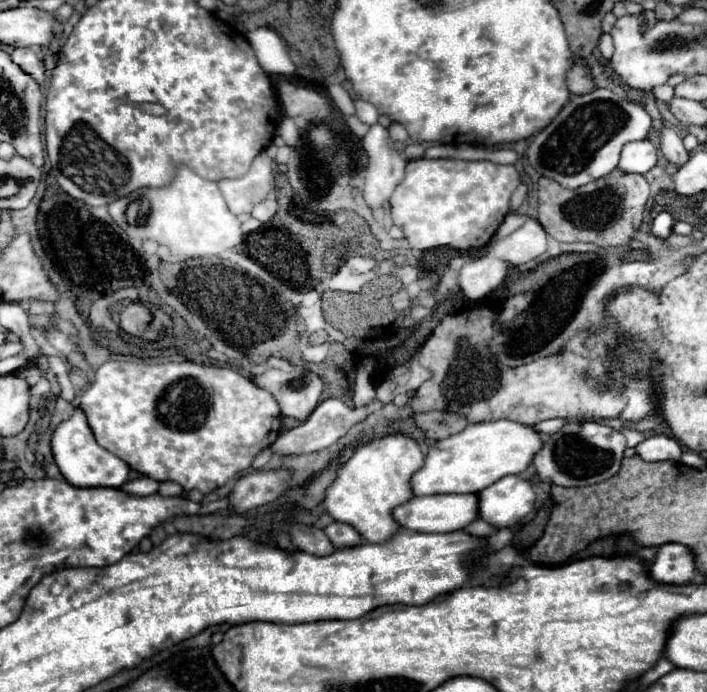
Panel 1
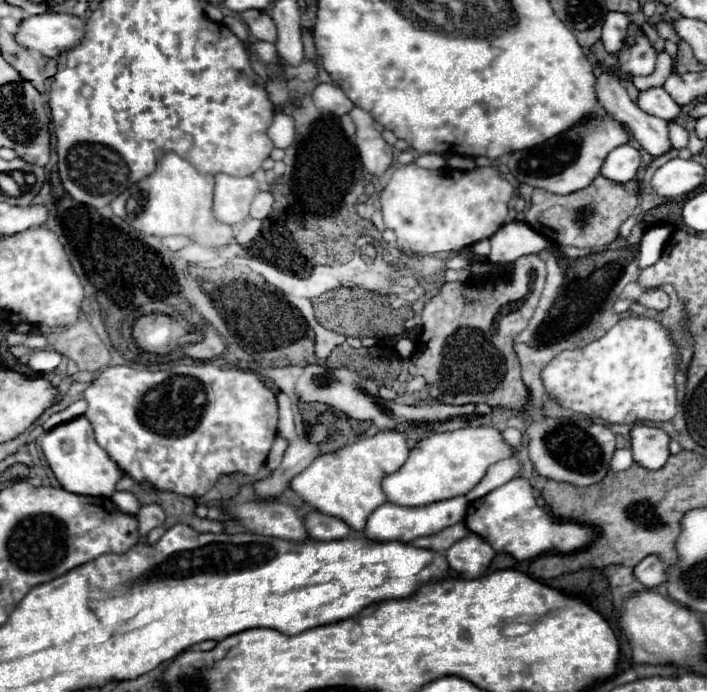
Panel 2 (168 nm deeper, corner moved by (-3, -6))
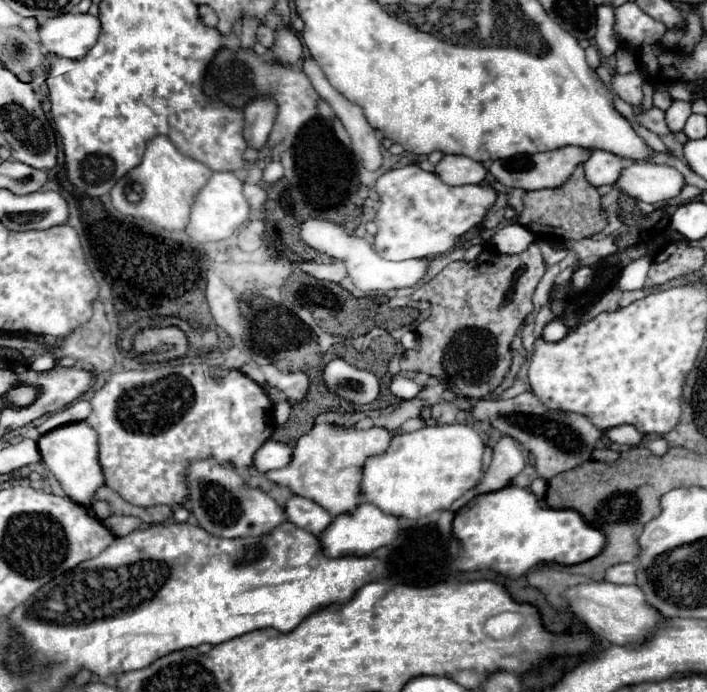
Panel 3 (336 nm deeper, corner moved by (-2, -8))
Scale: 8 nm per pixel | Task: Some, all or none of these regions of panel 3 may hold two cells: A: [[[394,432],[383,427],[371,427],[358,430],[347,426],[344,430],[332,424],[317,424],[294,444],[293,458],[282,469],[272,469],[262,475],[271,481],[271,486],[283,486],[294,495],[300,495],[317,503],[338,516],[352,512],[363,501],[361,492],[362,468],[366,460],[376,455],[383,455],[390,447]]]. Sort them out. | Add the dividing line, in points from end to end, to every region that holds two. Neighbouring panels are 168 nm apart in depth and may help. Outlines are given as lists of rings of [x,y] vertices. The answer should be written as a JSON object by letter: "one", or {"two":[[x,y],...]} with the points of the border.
{"A":"one"}

